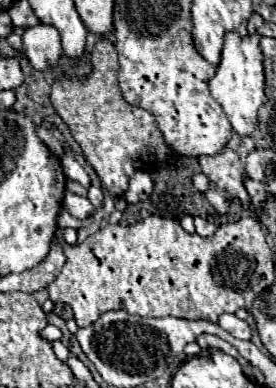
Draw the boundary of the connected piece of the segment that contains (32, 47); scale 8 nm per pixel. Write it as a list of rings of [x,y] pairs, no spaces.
[[[39,22],[33,28],[27,28],[23,34],[23,52],[29,58],[33,68],[37,68],[37,70],[49,68],[63,54],[59,30],[55,30],[55,26],[51,26],[51,24],[43,24],[43,22]]]

